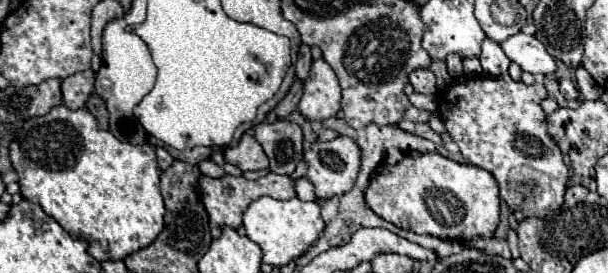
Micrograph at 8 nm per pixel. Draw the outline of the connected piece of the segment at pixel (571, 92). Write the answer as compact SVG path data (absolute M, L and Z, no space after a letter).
M561 79L561 93L565 99L577 99L579 97L579 89L571 79Z

